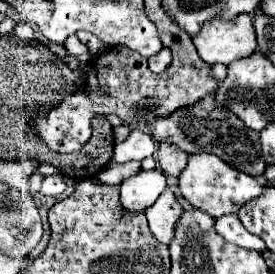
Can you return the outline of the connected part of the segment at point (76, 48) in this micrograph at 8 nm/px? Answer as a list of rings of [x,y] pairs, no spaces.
[[[69,36],[69,38],[67,38],[65,48],[67,48],[67,52],[73,54],[73,56],[79,56],[79,54],[85,54],[85,52],[87,52],[87,46],[85,46],[83,42],[79,42],[75,36]]]

